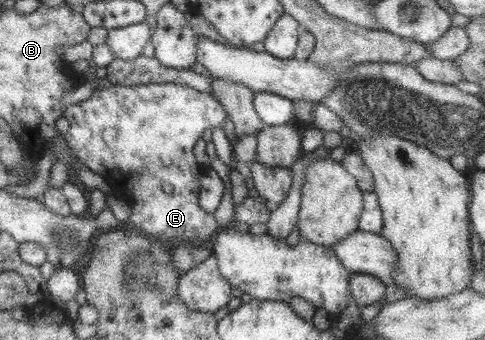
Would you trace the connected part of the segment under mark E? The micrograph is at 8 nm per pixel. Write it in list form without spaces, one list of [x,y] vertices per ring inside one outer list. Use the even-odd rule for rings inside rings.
[[[211,76],[213,94],[196,90],[183,84],[137,84],[132,86],[111,84],[94,91],[90,98],[68,105],[63,116],[70,127],[64,135],[68,147],[86,167],[105,178],[114,191],[115,197],[125,200],[132,208],[126,228],[142,230],[148,237],[163,238],[175,243],[205,242],[219,232],[218,222],[204,208],[198,206],[198,192],[201,192],[201,168],[194,168],[194,148],[204,130],[224,126],[228,116],[235,124],[235,133],[252,136],[266,126],[256,114],[253,90],[241,82],[230,82]]]

